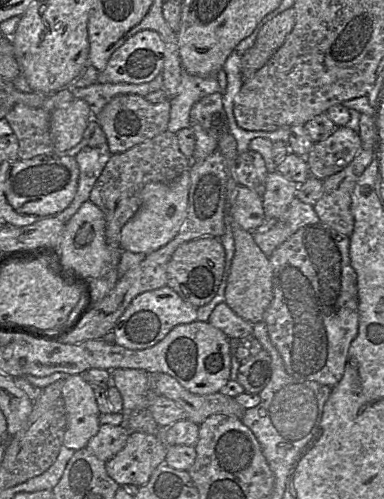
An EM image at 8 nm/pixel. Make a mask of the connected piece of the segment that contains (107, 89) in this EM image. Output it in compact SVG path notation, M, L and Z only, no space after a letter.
M161 73L152 81L142 84L130 83L98 83L97 81L83 91L72 91L77 99L86 101L92 112L92 116L100 113L102 108L115 96L121 94L137 94L145 97L147 94L162 89Z

